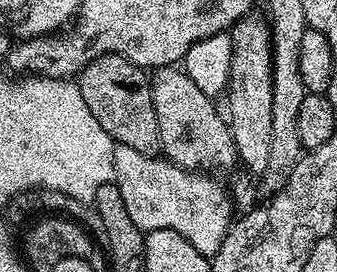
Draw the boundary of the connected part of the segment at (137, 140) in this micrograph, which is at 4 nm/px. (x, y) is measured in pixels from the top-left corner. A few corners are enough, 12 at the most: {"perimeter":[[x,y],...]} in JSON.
{"perimeter":[[95,57],[77,84],[116,145],[160,148],[148,70]]}

